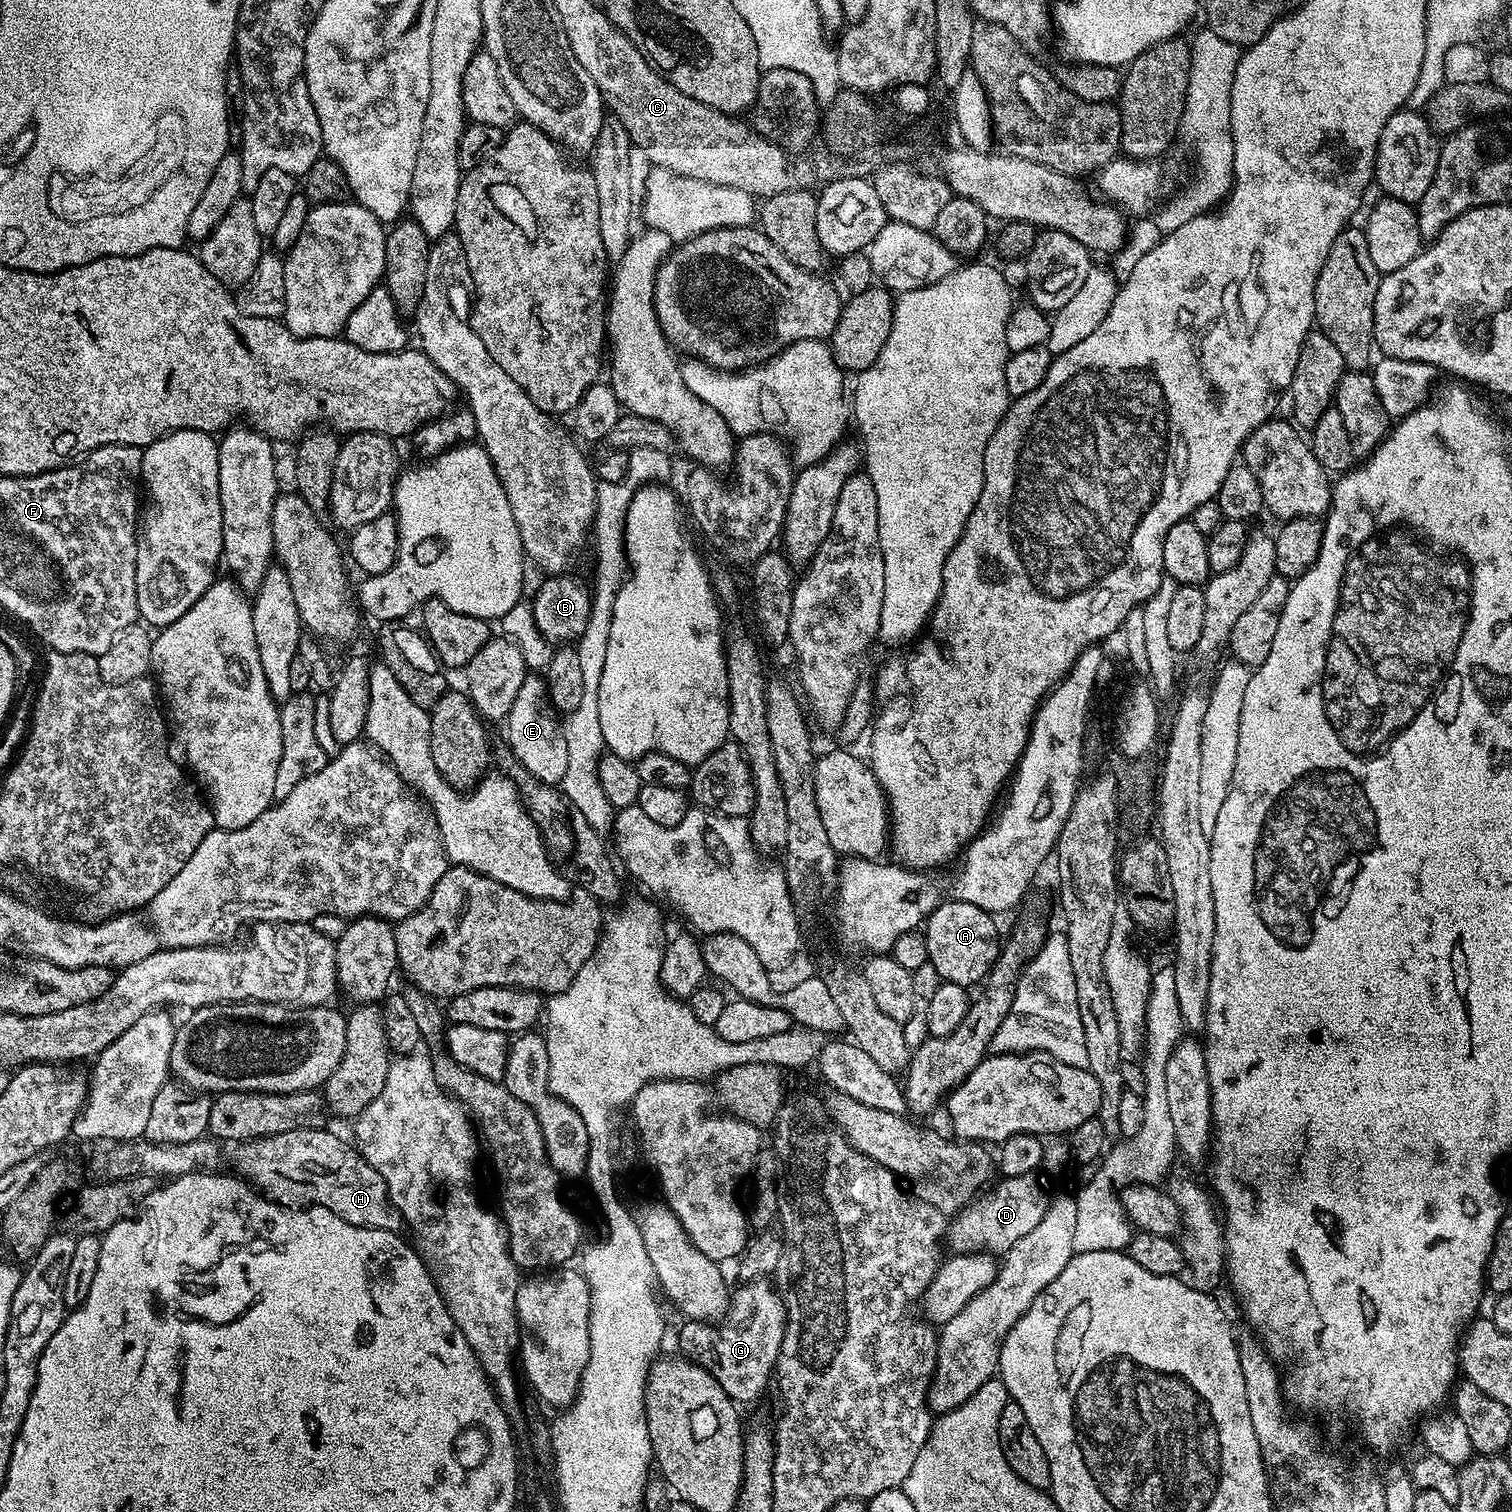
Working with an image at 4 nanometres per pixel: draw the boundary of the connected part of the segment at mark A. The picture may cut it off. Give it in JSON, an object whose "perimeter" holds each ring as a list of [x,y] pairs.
{"perimeter":[[[945,899],[941,904],[926,917],[926,923],[922,931],[926,950],[928,951],[928,963],[934,966],[934,970],[940,975],[945,984],[962,984],[965,986],[979,985],[987,977],[992,969],[992,964],[1000,954],[1001,941],[996,941],[996,924],[993,913],[983,912],[978,906],[961,900]]]}

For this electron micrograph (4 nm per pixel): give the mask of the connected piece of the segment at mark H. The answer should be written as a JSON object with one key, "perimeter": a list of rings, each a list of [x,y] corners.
{"perimeter":[[[303,1128],[243,1141],[235,1147],[233,1169],[268,1199],[285,1207],[324,1207],[359,1228],[401,1233],[403,1216],[393,1209],[385,1179],[349,1141],[328,1131]]]}

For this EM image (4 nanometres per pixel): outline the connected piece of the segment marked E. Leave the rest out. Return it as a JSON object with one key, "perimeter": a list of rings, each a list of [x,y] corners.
{"perimeter":[[[536,672],[524,676],[521,689],[511,703],[504,721],[506,738],[512,756],[536,781],[551,786],[559,785],[567,769],[567,745],[563,723],[549,698],[547,679]]]}

